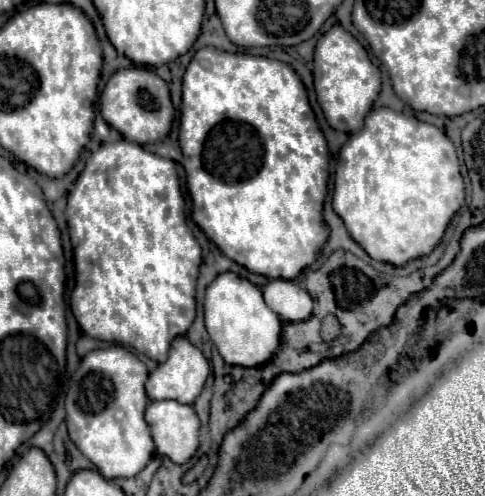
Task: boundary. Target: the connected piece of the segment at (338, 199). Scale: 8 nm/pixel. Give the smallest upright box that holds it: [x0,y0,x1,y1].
[334,108,464,266]

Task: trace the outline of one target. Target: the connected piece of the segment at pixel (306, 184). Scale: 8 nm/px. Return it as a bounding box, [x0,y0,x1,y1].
[180,46,328,278]

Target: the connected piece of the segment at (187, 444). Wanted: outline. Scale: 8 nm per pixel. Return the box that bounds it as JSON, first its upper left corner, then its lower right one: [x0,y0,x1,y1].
[146,400,200,464]

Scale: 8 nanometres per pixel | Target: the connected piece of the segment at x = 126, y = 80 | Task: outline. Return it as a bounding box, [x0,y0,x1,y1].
[100,68,174,144]

